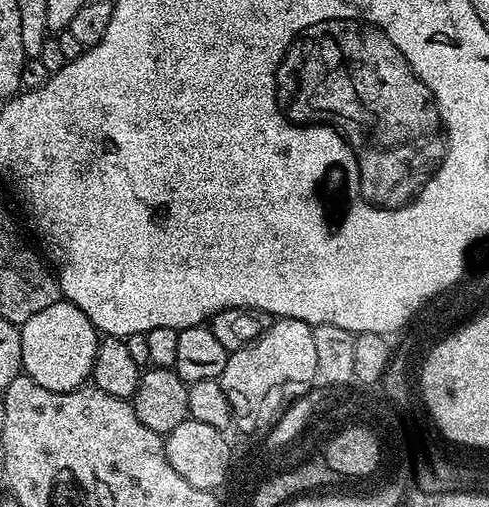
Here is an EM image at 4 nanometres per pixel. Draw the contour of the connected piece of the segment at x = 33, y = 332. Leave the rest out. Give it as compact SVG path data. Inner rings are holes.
M61 300L57 304L49 304L49 308L29 316L29 320L22 323L19 335L23 361L22 373L37 384L41 384L41 388L49 388L49 392L69 392L79 389L90 379L101 335L89 320L89 316L85 316L85 312L81 312L81 308L77 308L73 303Z

